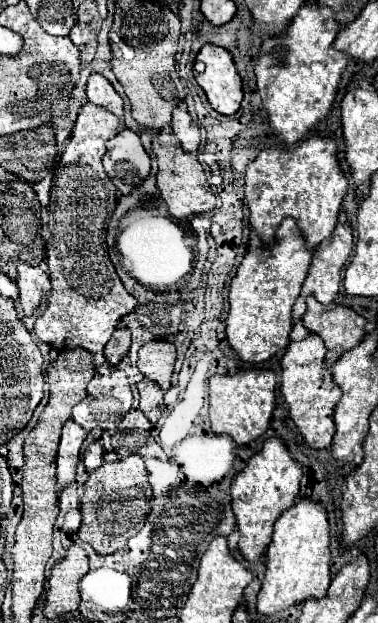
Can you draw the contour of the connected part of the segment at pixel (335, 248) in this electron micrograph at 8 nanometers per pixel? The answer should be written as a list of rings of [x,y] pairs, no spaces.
[[[338,222],[330,240],[324,240],[314,250],[314,260],[310,272],[302,284],[300,296],[294,304],[294,320],[302,318],[306,312],[306,298],[314,296],[322,304],[332,304],[340,290],[340,270],[346,264],[354,238],[348,222]]]

